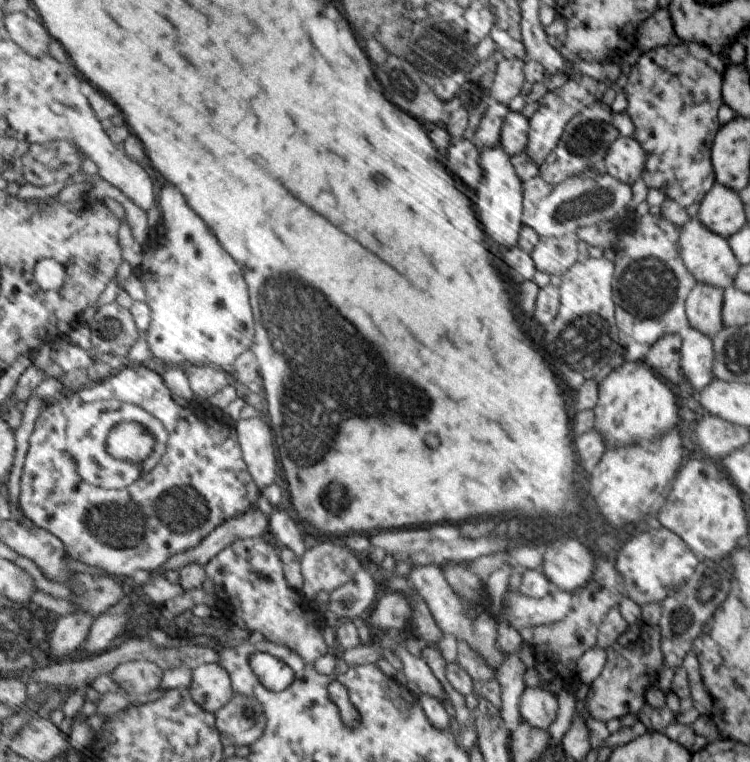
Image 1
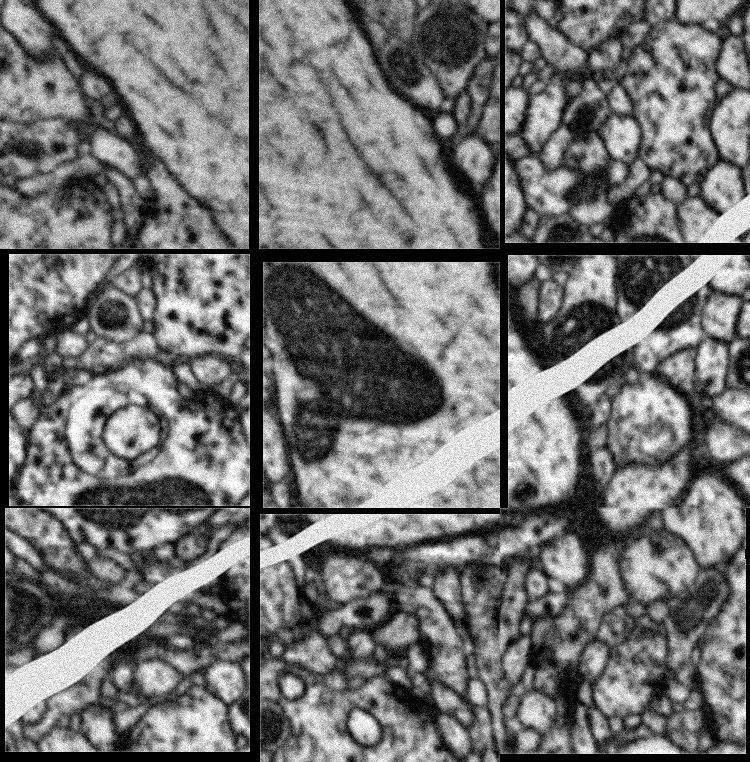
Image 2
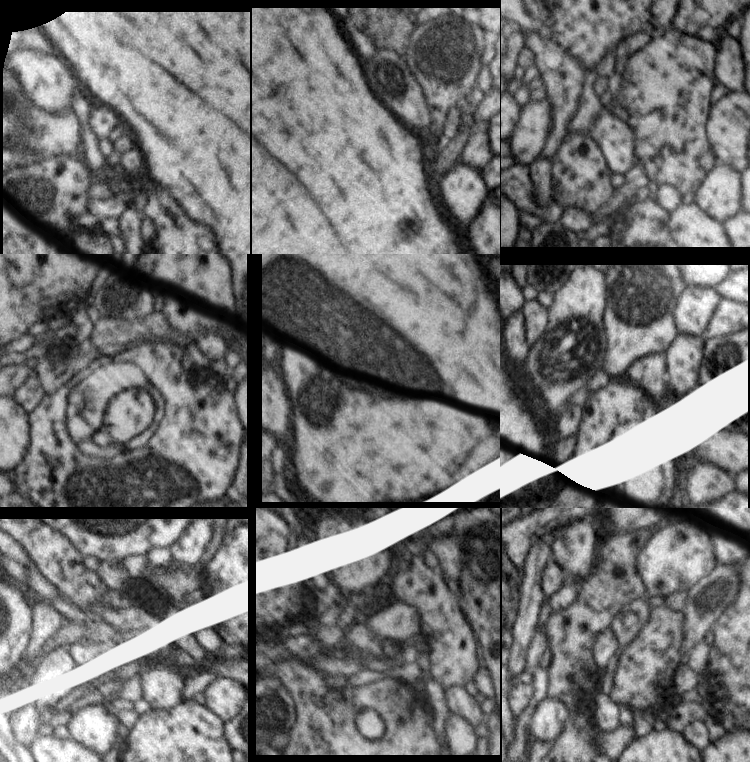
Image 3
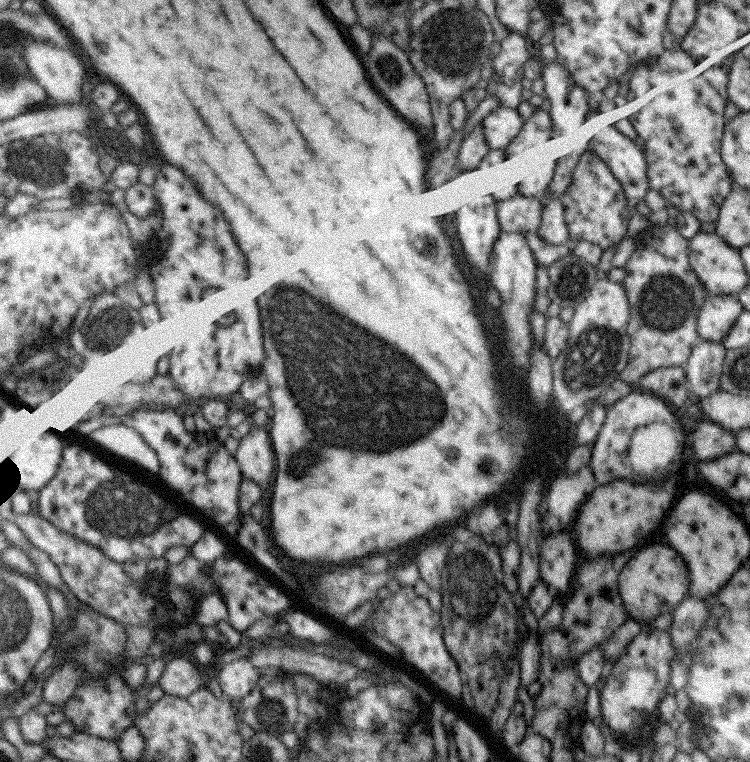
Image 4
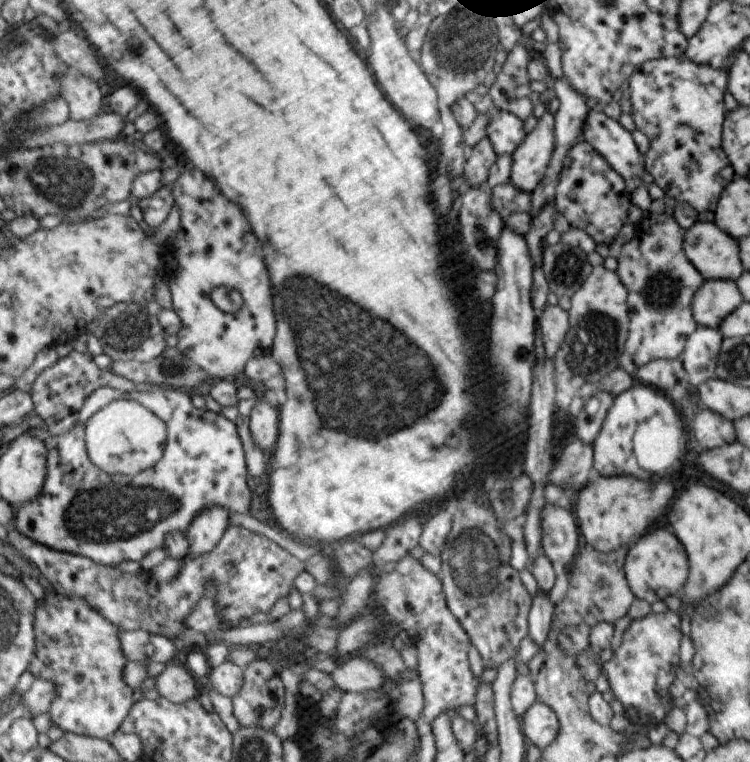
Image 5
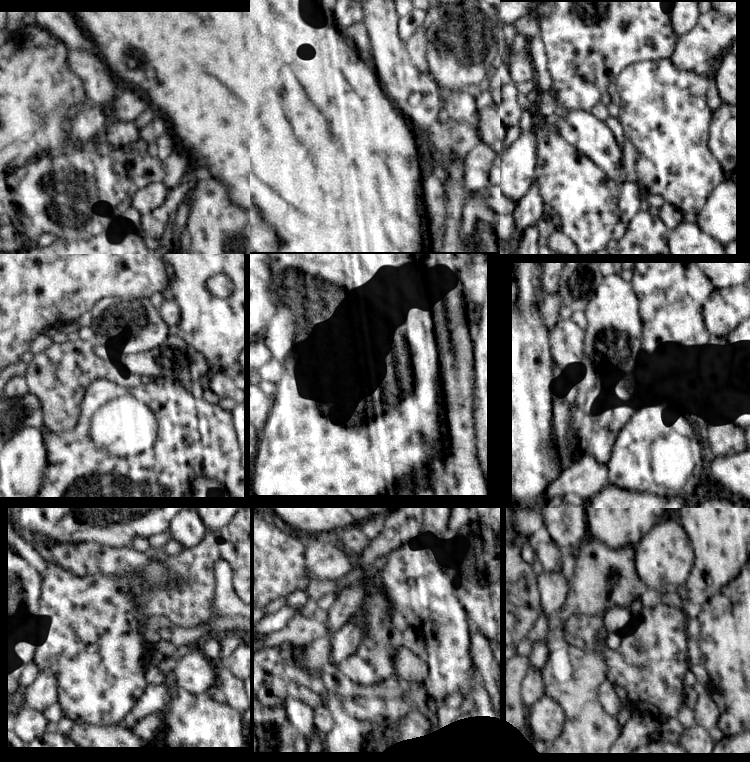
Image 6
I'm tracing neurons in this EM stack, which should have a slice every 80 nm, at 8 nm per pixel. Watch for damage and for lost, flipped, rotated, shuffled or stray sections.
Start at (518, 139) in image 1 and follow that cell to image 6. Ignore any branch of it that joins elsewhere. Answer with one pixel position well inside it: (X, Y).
(495, 127)

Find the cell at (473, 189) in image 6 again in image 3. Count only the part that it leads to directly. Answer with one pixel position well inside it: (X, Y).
(475, 152)

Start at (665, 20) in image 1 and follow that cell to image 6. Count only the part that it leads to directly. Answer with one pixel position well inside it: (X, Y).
(684, 15)

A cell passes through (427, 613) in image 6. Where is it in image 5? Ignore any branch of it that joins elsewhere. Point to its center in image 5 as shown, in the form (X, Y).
(415, 599)

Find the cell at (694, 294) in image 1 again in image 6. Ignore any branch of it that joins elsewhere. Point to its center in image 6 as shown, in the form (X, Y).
(729, 307)

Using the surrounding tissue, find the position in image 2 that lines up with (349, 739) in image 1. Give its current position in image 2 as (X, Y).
(361, 748)

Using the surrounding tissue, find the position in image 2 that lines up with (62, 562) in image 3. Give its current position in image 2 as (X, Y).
(61, 551)

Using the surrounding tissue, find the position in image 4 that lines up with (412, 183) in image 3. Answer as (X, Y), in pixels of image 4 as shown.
(413, 179)

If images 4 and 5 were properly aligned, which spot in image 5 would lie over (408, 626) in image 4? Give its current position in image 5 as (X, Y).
(410, 596)

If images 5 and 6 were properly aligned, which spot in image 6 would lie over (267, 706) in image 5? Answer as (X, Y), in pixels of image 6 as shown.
(270, 696)

